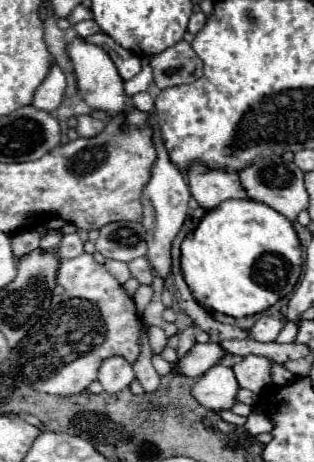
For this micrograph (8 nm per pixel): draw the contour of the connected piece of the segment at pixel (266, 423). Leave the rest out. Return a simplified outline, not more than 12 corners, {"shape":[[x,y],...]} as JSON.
{"shape":[[252,412],[244,428],[250,434],[270,432],[272,420],[264,412]]}

